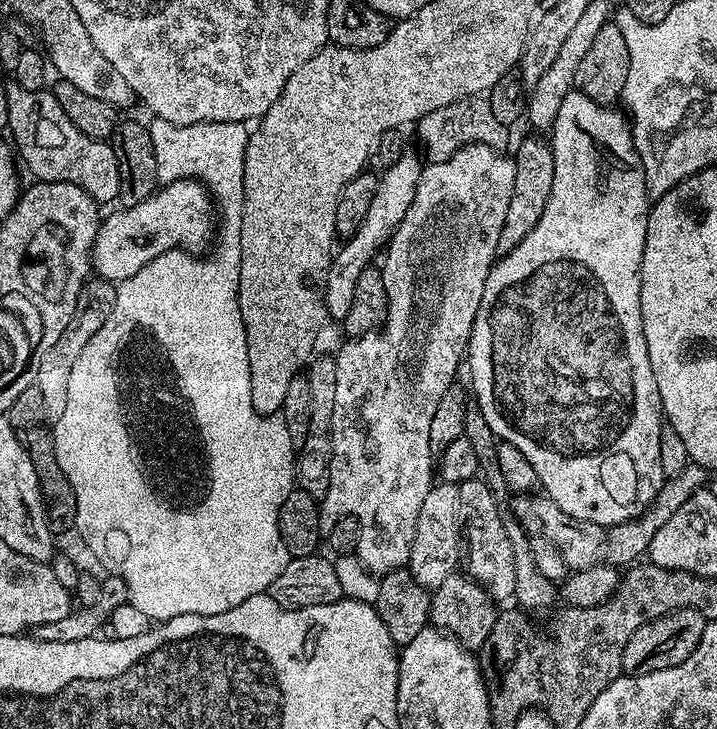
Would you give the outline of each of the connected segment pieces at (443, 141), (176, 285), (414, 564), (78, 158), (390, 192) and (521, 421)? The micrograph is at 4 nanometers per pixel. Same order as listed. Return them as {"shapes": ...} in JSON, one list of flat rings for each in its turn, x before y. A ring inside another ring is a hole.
{"shapes":[[[478,95,450,102,450,106,442,106,442,110,426,114,415,125,414,131,420,135,420,144,424,147,423,159,427,163,437,164,450,158,468,144,481,144,497,150,507,149,510,128,509,125,498,122,498,118,494,118,494,110,490,110,488,99]],[[153,119,151,123,147,125,147,129,152,139,154,154,158,162,159,183,161,185,172,184,176,180,191,178,200,181,200,183,208,189,214,201,215,211,218,213,218,231,214,236,214,247,203,258,197,258,195,255,189,254,183,250,167,252,158,258,154,258,154,262,142,266,142,270,138,270,138,274,134,274,130,278,121,280,116,284,114,306,110,310,106,322,102,322,102,330,98,330,98,334,94,334,94,338,90,338,90,342,86,342,82,354,78,354,78,362,74,362,74,371,70,373,70,383,66,394,66,410,62,410,62,418,55,420,54,427,52,428,52,447,56,449,56,461,58,462,58,466,66,474,66,478,74,490,74,498,76,499,76,528,78,532,84,535,84,540,88,543,89,550,108,567,107,571,111,573,111,575,121,576,121,578,124,579,128,587,128,599,133,606,138,610,142,610,142,614,146,614,149,621,163,622,170,618,178,618,182,614,202,614,203,616,222,614,226,610,230,610,234,606,246,602,246,598,267,593,269,589,271,589,274,578,278,578,278,574,282,574,282,570,288,565,290,559,286,546,282,542,282,534,278,530,278,514,282,510,282,502,286,502,286,498,292,493,292,489,296,484,297,449,294,447,292,430,286,426,283,415,261,416,259,412,254,410,252,395,250,394,250,358,248,357,248,343,246,342,246,330,242,322,242,310,238,306,238,286,240,285,240,267,242,266,244,159,246,158,246,146,248,145,248,138,250,135,249,129,245,127,243,123,223,124,222,122,214,122,213,124,191,124,190,126,182,126,181,124,171,124,165,120,158,119]],[[443,482,433,483,432,488,426,494,426,502,422,502,422,514,418,514,418,526,414,534,414,542,410,550,410,558,406,565,409,572,414,574,414,578,423,588,429,590,442,586,450,574,457,571,458,563,462,560,462,517,460,514,460,499,458,498,458,487,455,484]],[[15,82,7,85,7,91,6,103,9,107,9,120,6,128,8,132,12,131,10,140,19,159,22,164,22,159,24,159,25,166,36,175,33,177,37,181,70,182,74,186,86,190,86,194,90,194,90,198,94,198,96,203,101,206,107,206,111,200,119,201,120,167,109,141,95,140,82,134,82,130,78,130,78,126,74,126,74,122,70,122,70,118,66,118,66,113,62,110,62,106,58,106,56,97,52,95,51,91,22,90,22,86,18,86]],[[405,150,390,166,390,170,379,173,378,190,370,201,370,210,366,210,366,218,358,226,358,230,347,237,339,245,338,251,332,257,332,265,324,287,324,301,329,317,336,322,342,322,350,314,350,306,354,306,354,290,358,286,358,278,369,271,372,259,379,257,388,247,394,230,406,218,406,210,410,210,410,202,414,202,414,194,418,190,422,160,412,150],[344,244,344,245,342,245],[341,247,341,248,340,248]],[[623,111,612,112,608,116,608,148,596,148,595,138,588,136,588,132,584,128,568,128,565,132,555,132,553,131,551,133,553,136,550,136,552,153,554,154,554,186,550,186,550,198,546,202,546,210,542,210,542,218,538,222,538,226,534,226,534,230,530,230,530,234,526,234,526,238,522,238,522,242,518,242,518,246,514,246,514,250,503,253,496,263,492,265,490,274,486,278,486,286,482,290,482,300,478,302,478,312,472,323,472,333,468,339,466,372,468,368,469,374,472,375,473,389,471,388,471,391,474,393,475,407,479,408,480,413,486,418,486,422,490,422,490,430,493,431,497,438,510,446,518,446,518,450,522,450,522,454,526,454,526,459,530,462,530,466,534,466,535,472,538,473,543,495,549,496,554,503,562,506,562,510,566,510,566,514,570,514,575,520,594,522,607,530,613,528,615,524,621,524,627,520,632,520,635,516,642,515,644,509,655,502,656,496,660,492,660,487,666,479,662,470,662,458,660,457,660,427,662,425,660,395,658,394,658,382,654,382,654,370,650,366,650,354,646,350,646,338,642,330,642,306,640,305,640,267,642,266,642,254,646,246,646,226,648,225,650,201,646,190,644,167,640,161,639,154,636,152,636,144,632,140,632,129]]]}

